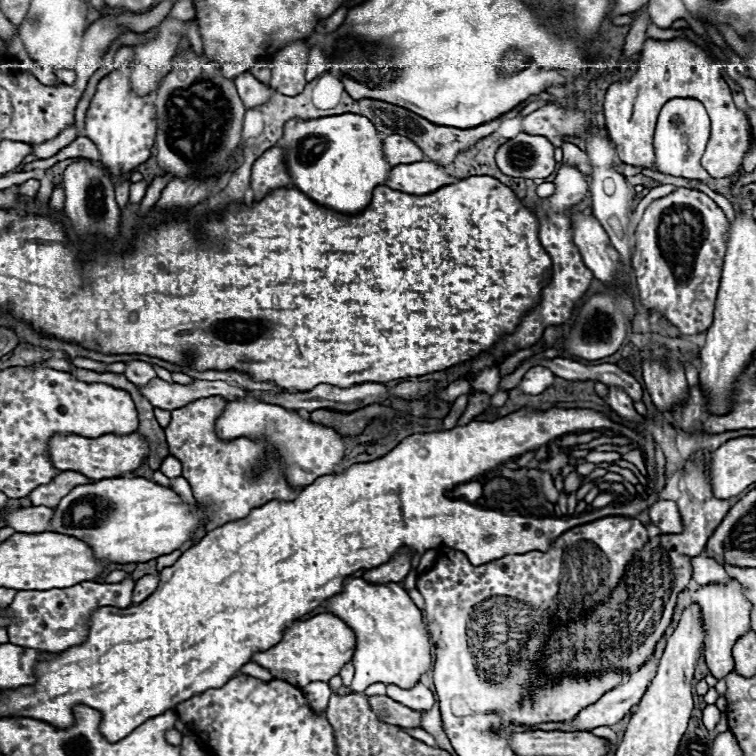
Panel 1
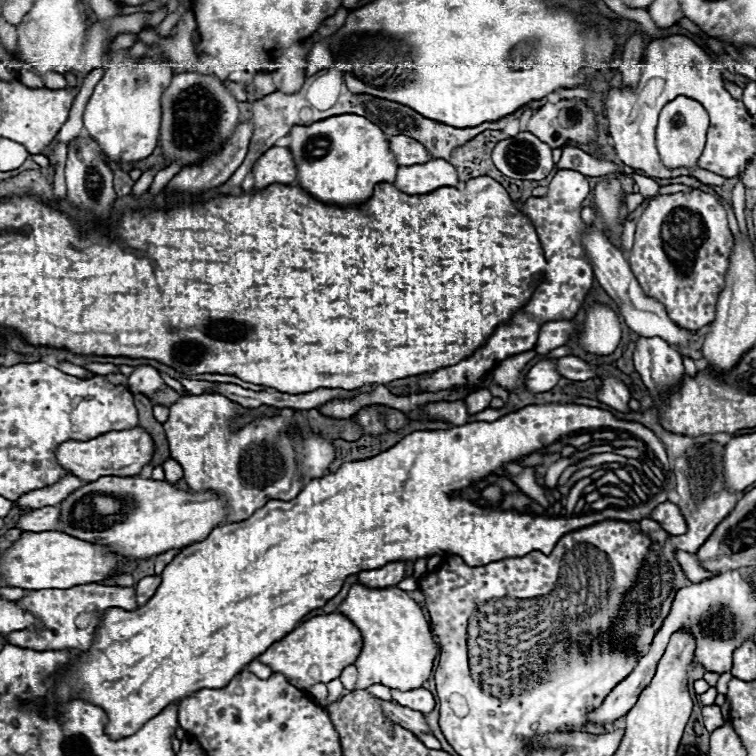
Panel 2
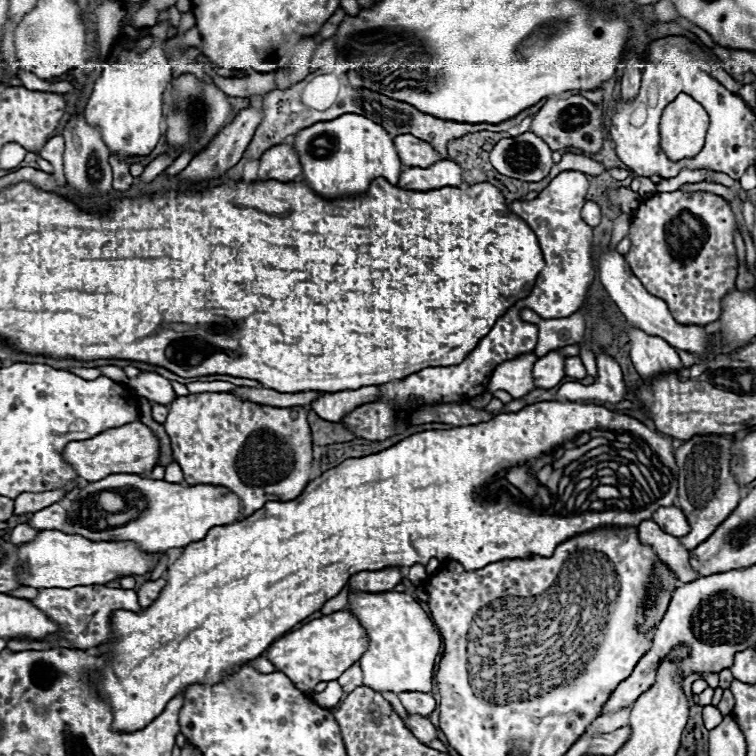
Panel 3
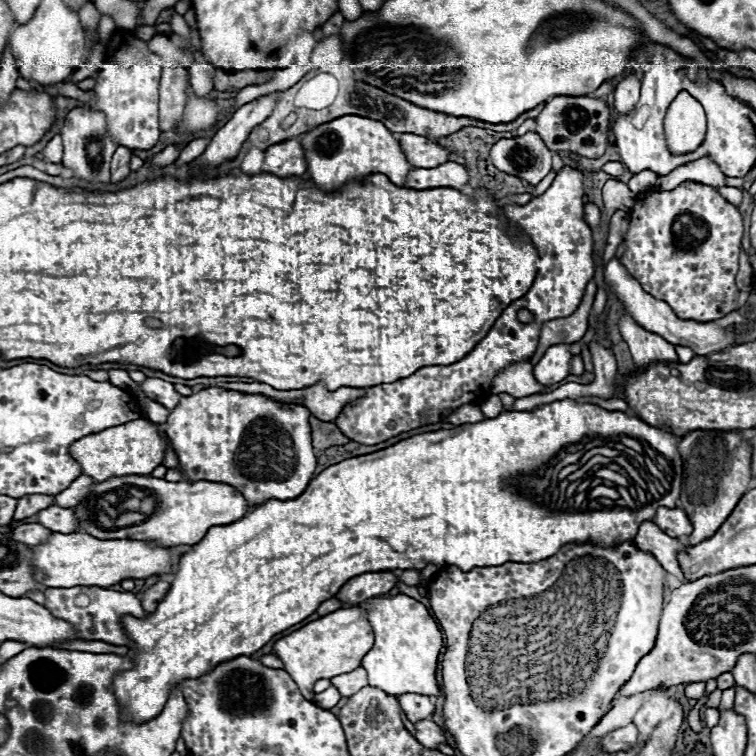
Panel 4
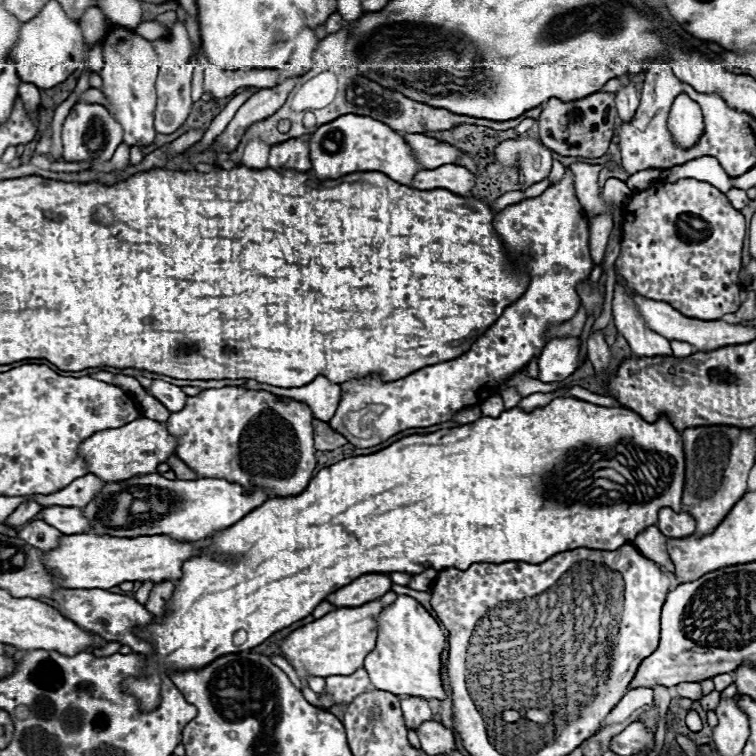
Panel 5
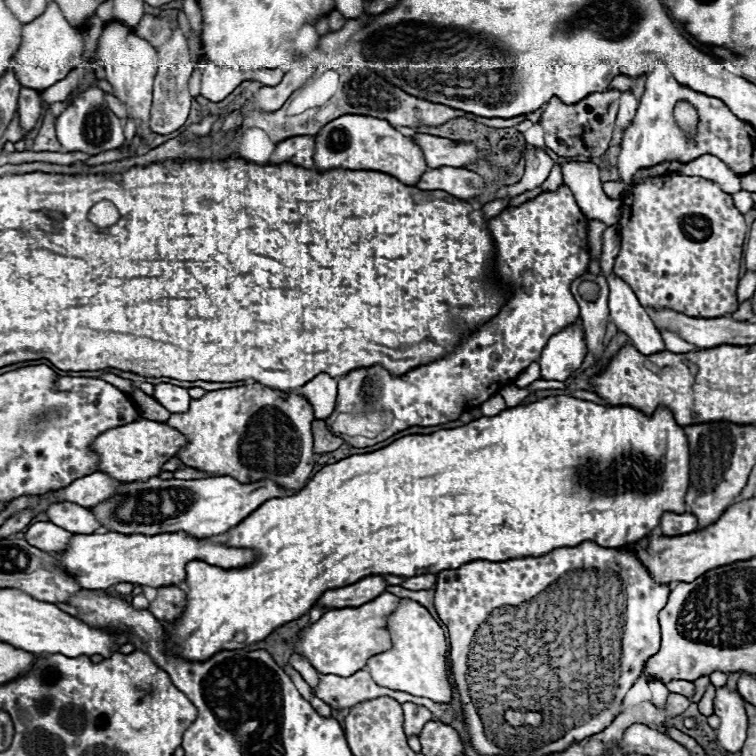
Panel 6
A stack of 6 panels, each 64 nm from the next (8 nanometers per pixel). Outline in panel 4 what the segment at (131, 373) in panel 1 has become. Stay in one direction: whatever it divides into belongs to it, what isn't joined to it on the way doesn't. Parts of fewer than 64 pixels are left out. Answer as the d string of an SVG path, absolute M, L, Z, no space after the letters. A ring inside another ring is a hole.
M146 378L144 382L138 384L140 392L144 392L150 400L166 406L168 410L172 410L178 402L180 402L180 394L174 390L174 384L160 380L160 378Z

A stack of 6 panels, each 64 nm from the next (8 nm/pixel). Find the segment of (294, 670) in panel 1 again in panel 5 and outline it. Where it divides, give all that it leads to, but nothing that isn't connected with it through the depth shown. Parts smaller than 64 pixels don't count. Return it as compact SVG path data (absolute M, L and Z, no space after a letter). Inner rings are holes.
M388 592L382 598L374 602L366 602L358 608L336 608L328 612L326 616L294 630L280 642L280 650L284 658L290 662L290 666L296 670L302 682L302 694L310 704L322 708L318 696L308 688L308 678L310 676L324 676L324 678L326 676L348 676L356 672L358 668L362 668L366 654L370 654L376 644L376 620L374 618L376 614L380 614L384 606L392 604L396 598L397 595L394 592Z

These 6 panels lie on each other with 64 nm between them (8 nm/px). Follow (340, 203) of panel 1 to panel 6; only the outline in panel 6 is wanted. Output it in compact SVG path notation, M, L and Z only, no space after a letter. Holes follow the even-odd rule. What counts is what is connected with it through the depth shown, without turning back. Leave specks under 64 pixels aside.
M344 114L328 122L314 136L314 166L318 172L328 172L336 168L376 170L398 178L406 186L414 186L416 178L420 178L424 170L428 170L424 162L424 154L412 142L412 138L404 136L384 120L372 116L358 116L358 114Z

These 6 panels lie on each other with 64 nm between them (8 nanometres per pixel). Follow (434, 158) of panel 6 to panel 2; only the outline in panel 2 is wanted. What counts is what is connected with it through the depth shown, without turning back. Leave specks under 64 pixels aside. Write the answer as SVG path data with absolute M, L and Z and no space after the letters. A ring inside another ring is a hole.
M402 134L388 138L388 144L398 166L412 166L412 162L428 162L428 158L432 158L420 142Z

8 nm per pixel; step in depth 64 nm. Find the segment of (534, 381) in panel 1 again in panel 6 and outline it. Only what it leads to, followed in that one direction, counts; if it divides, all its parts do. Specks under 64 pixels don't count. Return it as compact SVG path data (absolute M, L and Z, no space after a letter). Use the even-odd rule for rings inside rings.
M568 326L562 332L554 334L542 350L540 368L542 380L560 380L564 382L584 360L586 342L580 326Z

